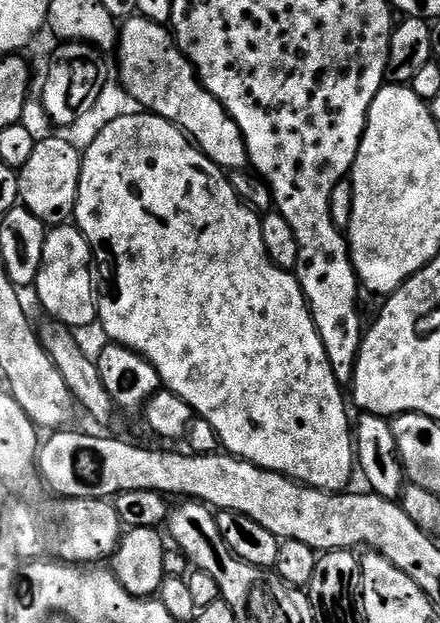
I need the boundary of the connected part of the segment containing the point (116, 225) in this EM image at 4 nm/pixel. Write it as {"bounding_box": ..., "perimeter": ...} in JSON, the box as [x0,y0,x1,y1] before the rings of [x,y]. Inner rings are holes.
{"bounding_box":[74,113,354,493],"perimeter":[[[127,113],[117,114],[111,121],[97,133],[91,144],[85,146],[82,151],[80,161],[80,184],[78,185],[78,197],[76,198],[76,209],[74,212],[74,225],[86,237],[86,241],[92,250],[92,258],[94,260],[94,290],[96,292],[96,313],[98,316],[98,327],[108,334],[107,338],[113,343],[120,343],[123,347],[128,347],[132,351],[137,351],[141,357],[148,359],[150,365],[154,365],[154,369],[158,373],[161,384],[167,390],[173,391],[178,397],[182,397],[182,401],[186,401],[191,405],[193,412],[205,423],[212,426],[212,432],[215,433],[219,446],[223,448],[229,455],[235,455],[237,459],[245,459],[248,463],[258,465],[267,471],[273,471],[279,475],[284,475],[287,479],[294,479],[297,483],[302,483],[306,487],[316,487],[320,491],[330,491],[340,493],[345,490],[344,487],[352,479],[352,471],[354,475],[354,427],[348,423],[348,411],[344,408],[344,399],[346,403],[346,395],[342,392],[342,385],[334,377],[334,369],[330,369],[330,361],[326,357],[326,349],[322,349],[322,337],[318,337],[318,329],[312,320],[312,314],[308,308],[306,297],[302,293],[300,283],[296,279],[295,274],[291,270],[279,267],[272,258],[266,253],[266,245],[262,241],[262,225],[260,224],[261,216],[252,208],[248,207],[238,197],[238,193],[234,193],[232,188],[232,180],[226,174],[224,168],[219,167],[214,161],[210,161],[210,157],[206,157],[203,151],[180,130],[175,127],[170,121],[166,121],[160,115],[151,113]]]}

